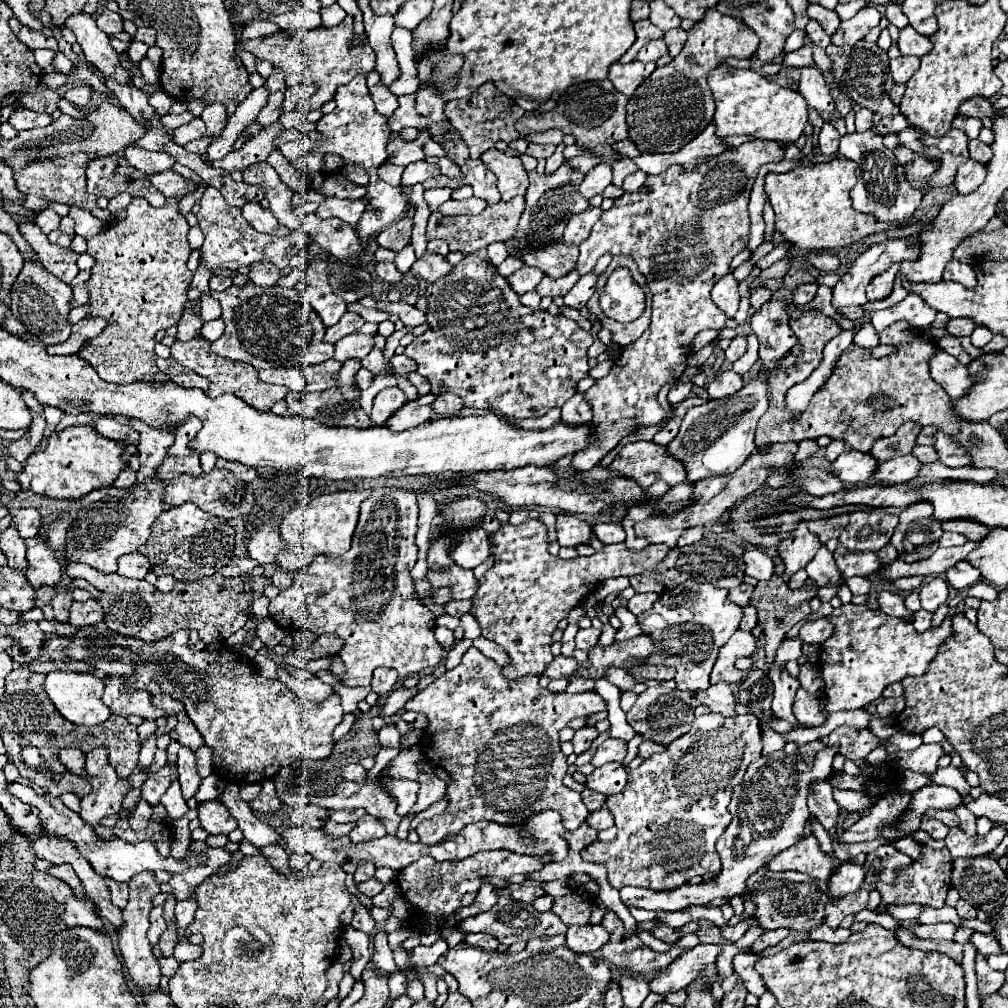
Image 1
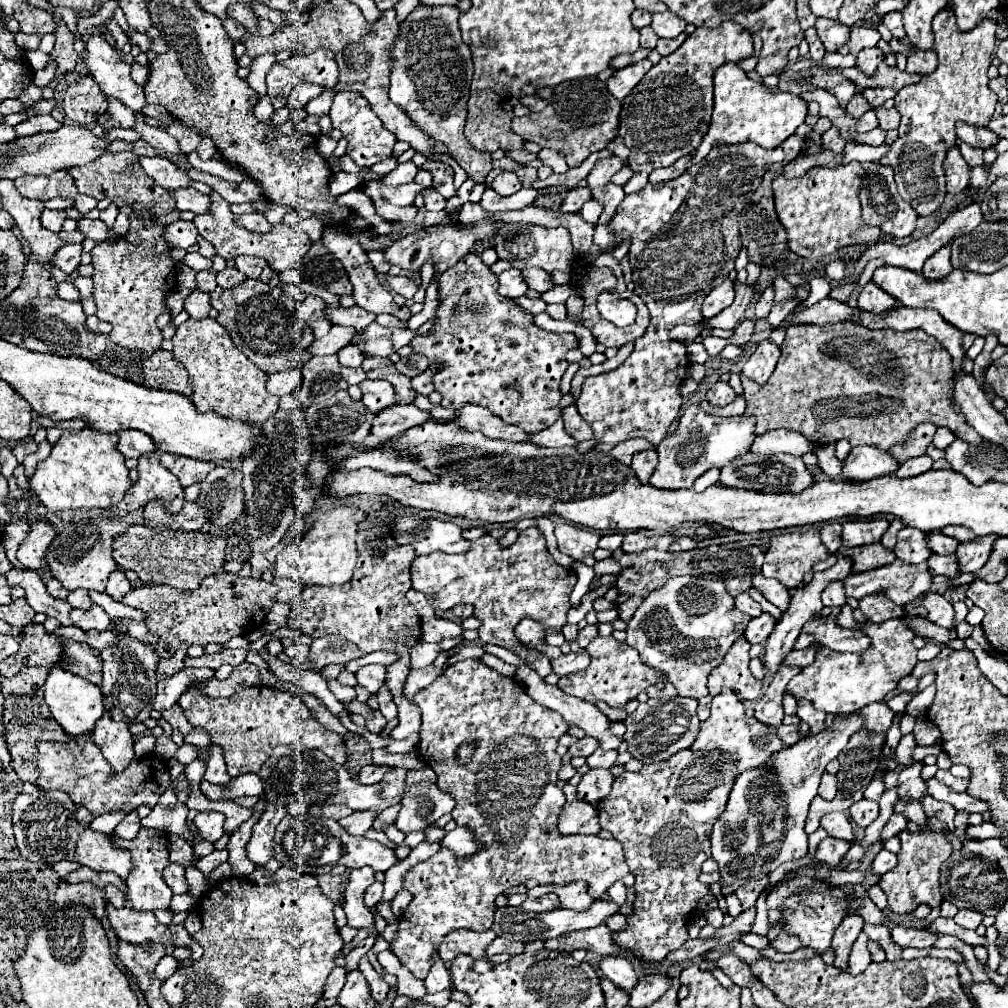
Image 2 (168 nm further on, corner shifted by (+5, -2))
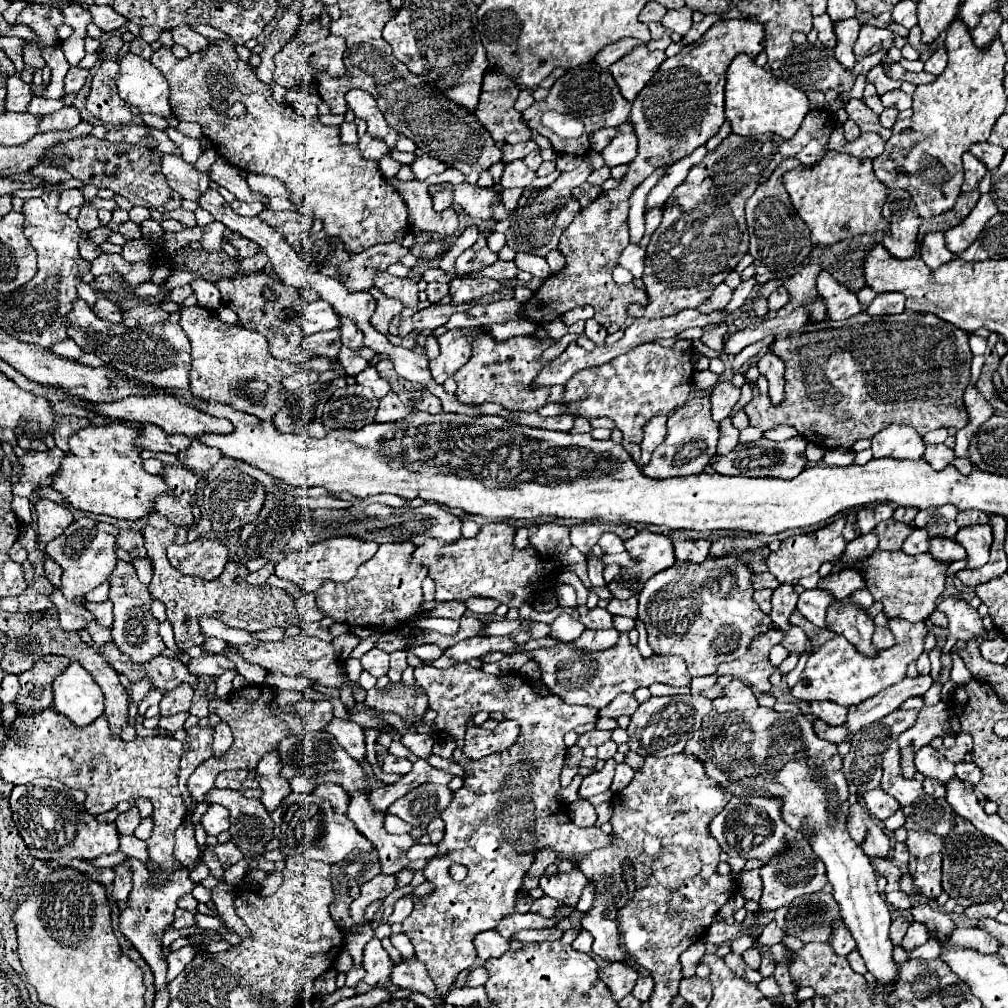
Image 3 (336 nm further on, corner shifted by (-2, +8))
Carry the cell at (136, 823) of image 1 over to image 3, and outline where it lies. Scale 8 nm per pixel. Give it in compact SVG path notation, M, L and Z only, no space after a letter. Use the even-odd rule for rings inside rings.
M131 807L129 811L121 813L121 815L115 819L115 825L117 825L117 831L119 831L121 835L131 835L131 833L137 829L139 821L141 821L139 809L137 809L137 807Z

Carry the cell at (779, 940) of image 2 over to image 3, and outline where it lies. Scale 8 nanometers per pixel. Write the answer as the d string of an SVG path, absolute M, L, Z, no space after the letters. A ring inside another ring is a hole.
M825 893L795 899L791 905L775 911L777 925L803 943L825 943L831 935L829 925L839 917L835 899Z

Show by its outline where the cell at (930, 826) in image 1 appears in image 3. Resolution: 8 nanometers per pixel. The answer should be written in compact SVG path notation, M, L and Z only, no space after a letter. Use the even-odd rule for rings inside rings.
M897 741L885 749L883 752L883 779L881 779L881 789L893 795L901 807L907 807L921 799L925 795L923 785L919 781L907 781L899 777L899 745Z

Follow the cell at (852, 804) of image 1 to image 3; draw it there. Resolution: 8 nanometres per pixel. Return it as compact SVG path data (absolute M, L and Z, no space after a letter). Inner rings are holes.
M873 789L873 791L863 793L863 801L865 801L867 809L871 811L871 815L875 815L881 821L891 817L899 809L899 803L895 801L895 797L891 797L883 789Z

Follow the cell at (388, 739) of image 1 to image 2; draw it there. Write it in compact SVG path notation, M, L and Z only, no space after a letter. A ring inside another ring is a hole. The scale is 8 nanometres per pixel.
M352 701L352 703L344 703L348 713L360 713L364 719L366 719L366 727L370 733L380 733L384 727L386 727L386 719L380 711L372 711L366 703L360 703L360 701Z

